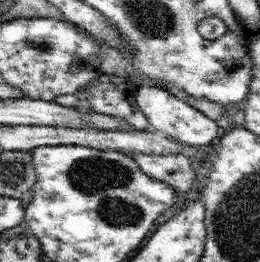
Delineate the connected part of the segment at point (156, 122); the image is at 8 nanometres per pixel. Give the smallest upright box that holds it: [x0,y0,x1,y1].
[136,85,219,147]

